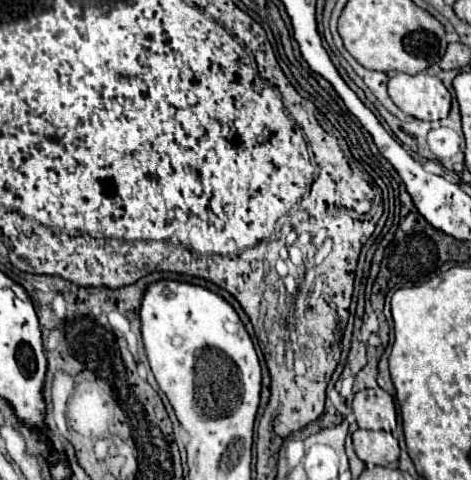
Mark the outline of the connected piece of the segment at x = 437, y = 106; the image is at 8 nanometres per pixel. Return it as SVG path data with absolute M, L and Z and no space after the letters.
M428 72L420 74L392 74L388 82L388 94L392 102L418 120L442 120L450 112L452 96L440 78L430 76Z

